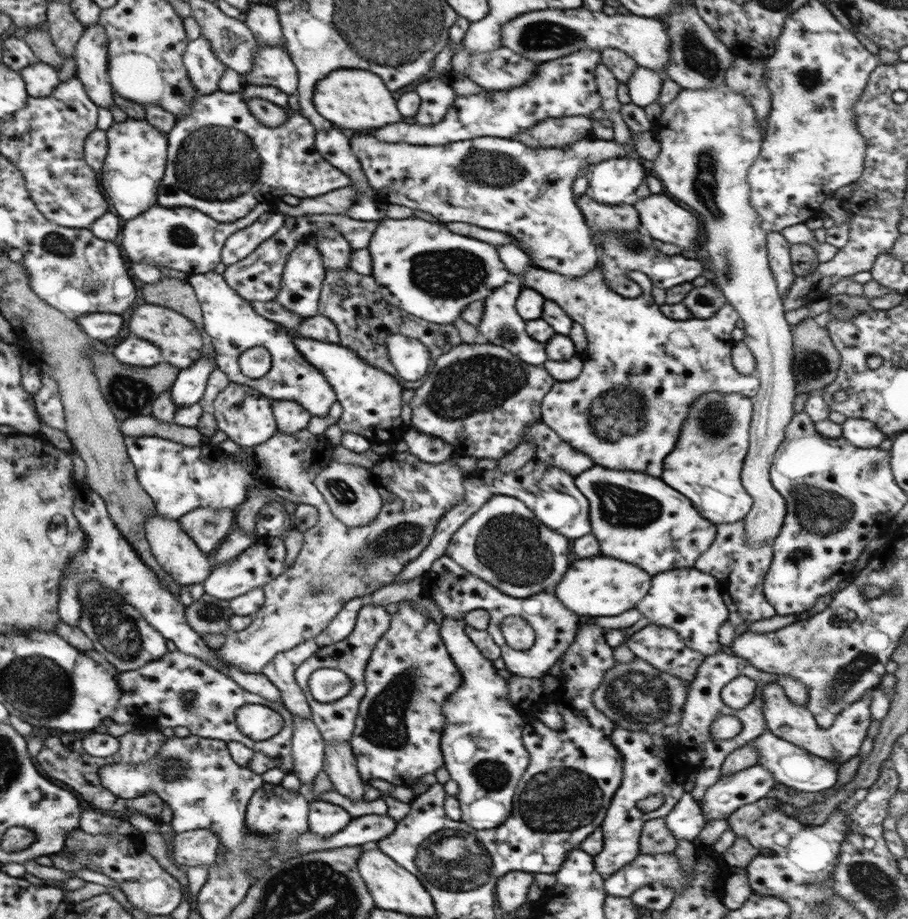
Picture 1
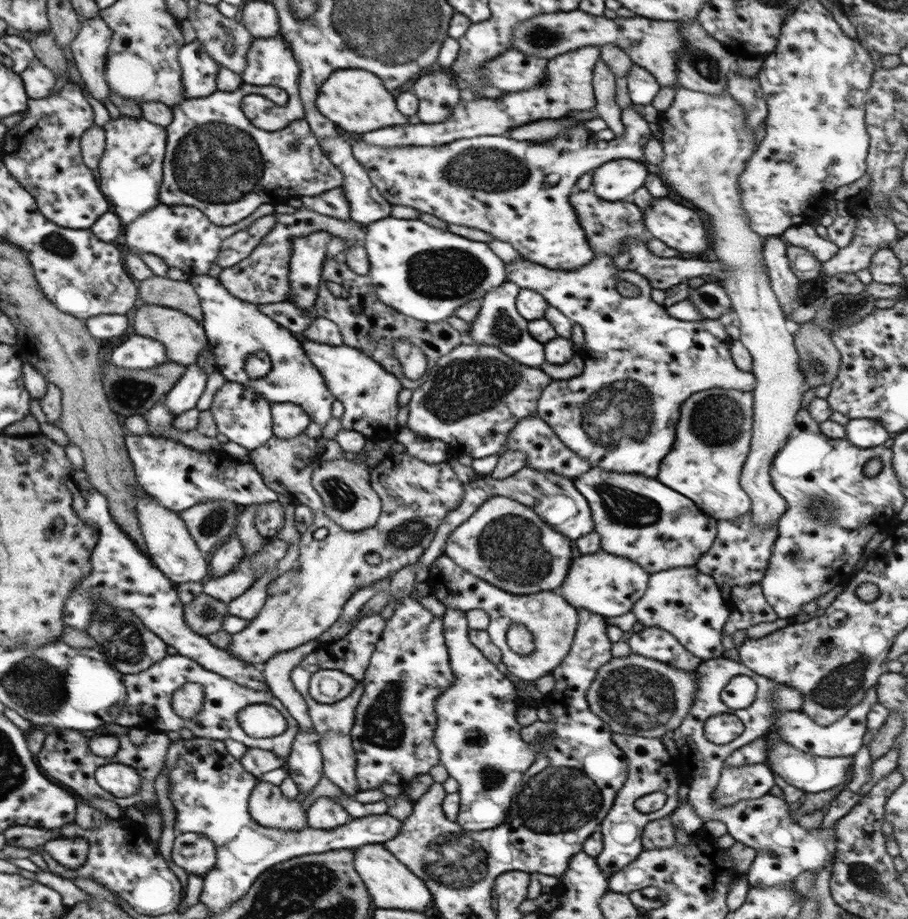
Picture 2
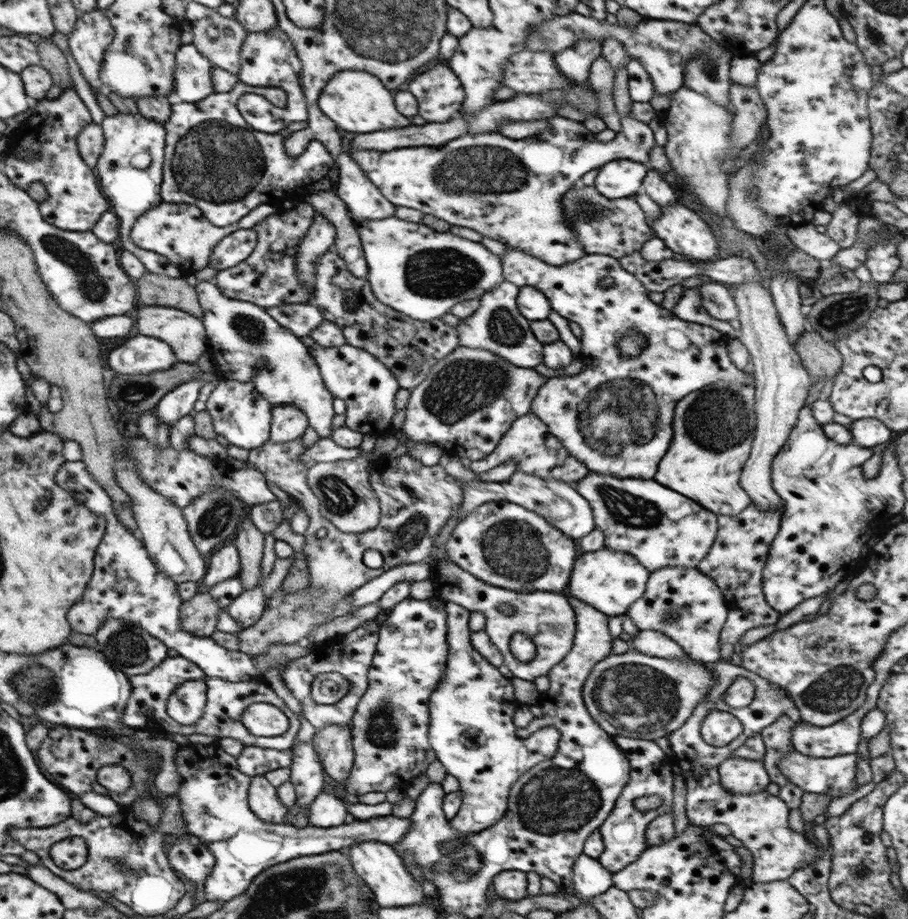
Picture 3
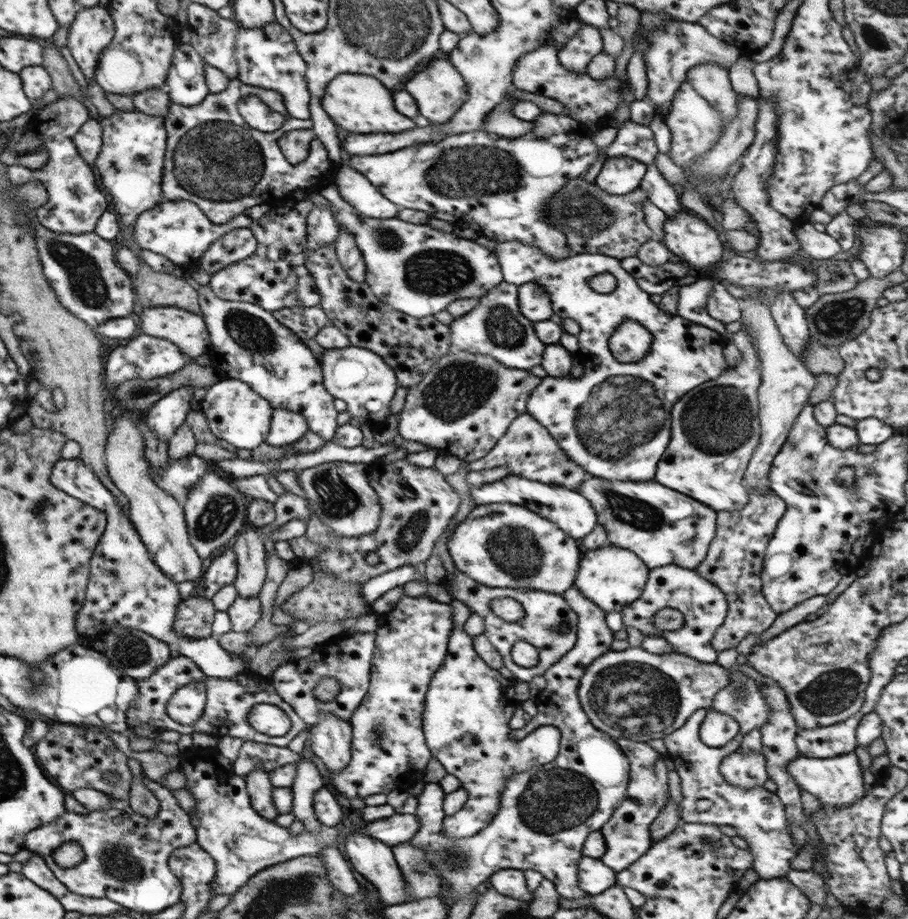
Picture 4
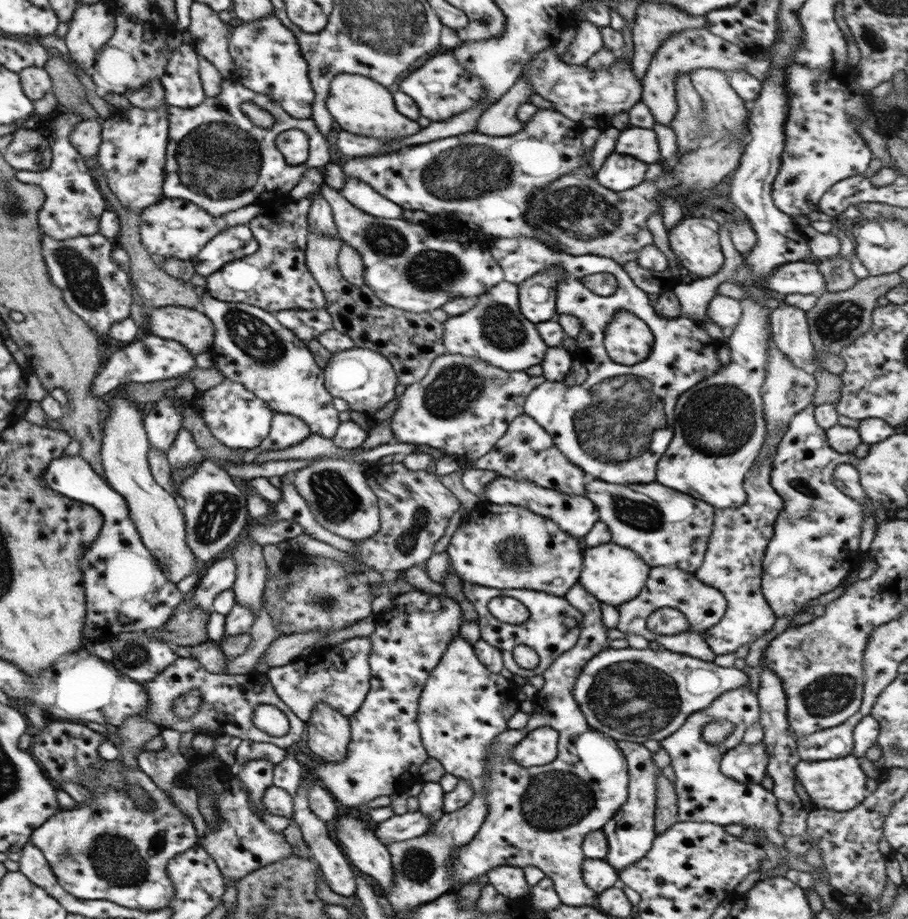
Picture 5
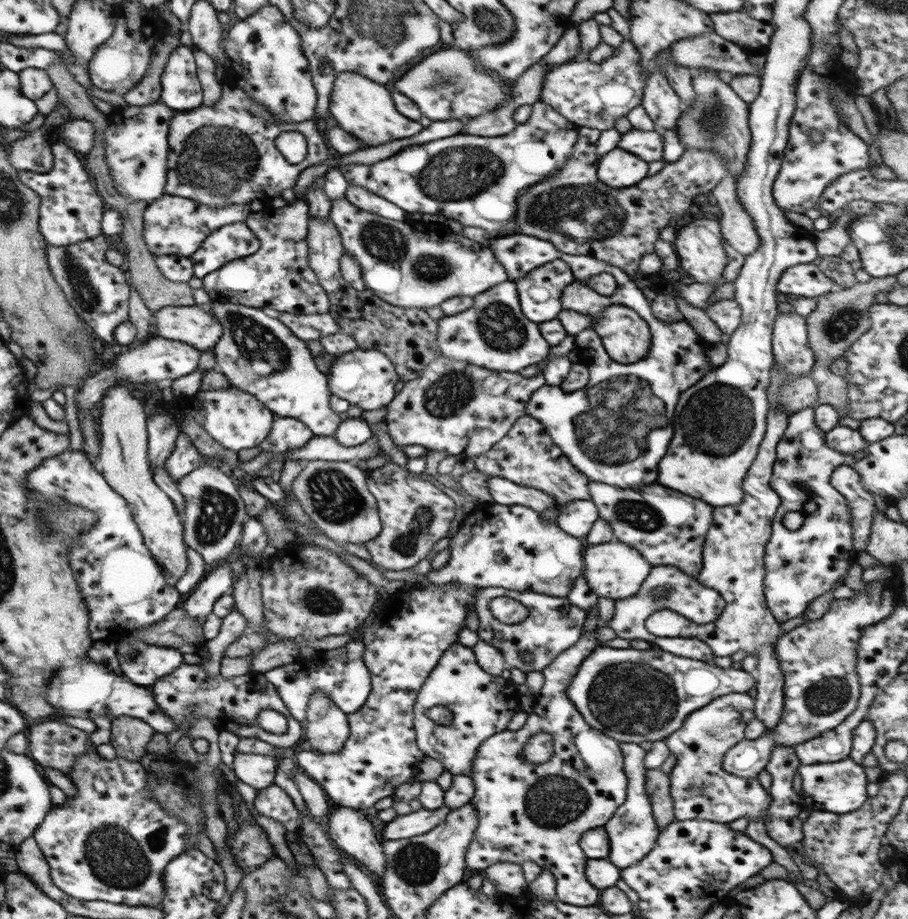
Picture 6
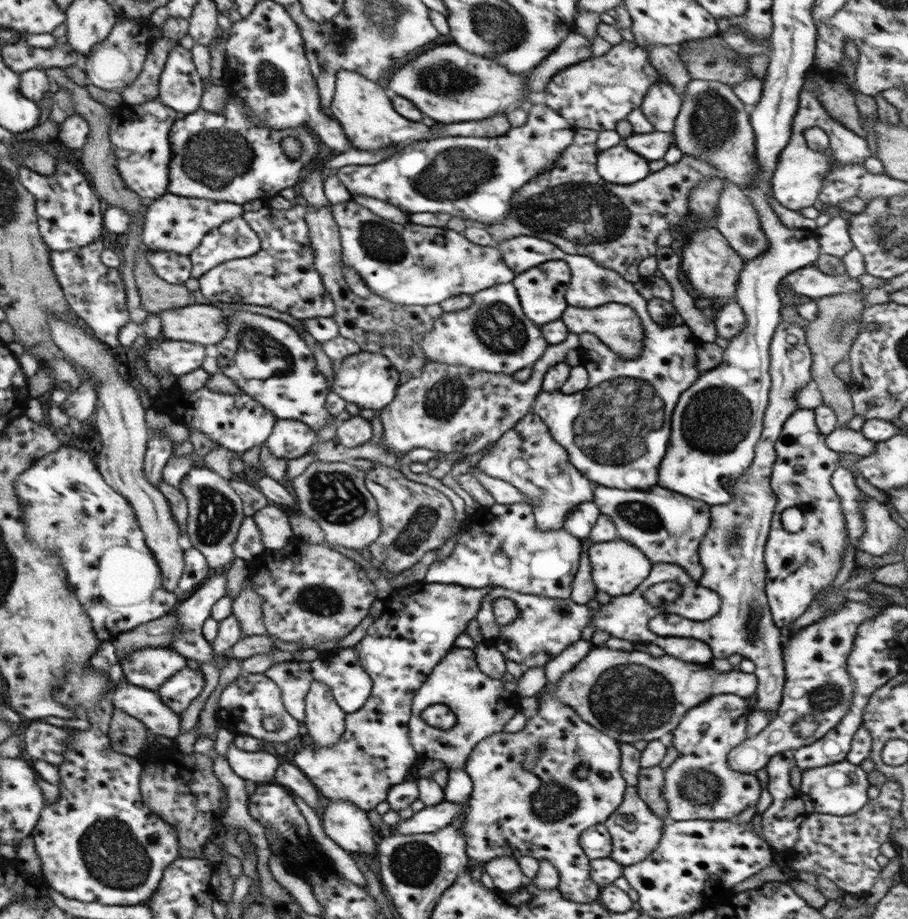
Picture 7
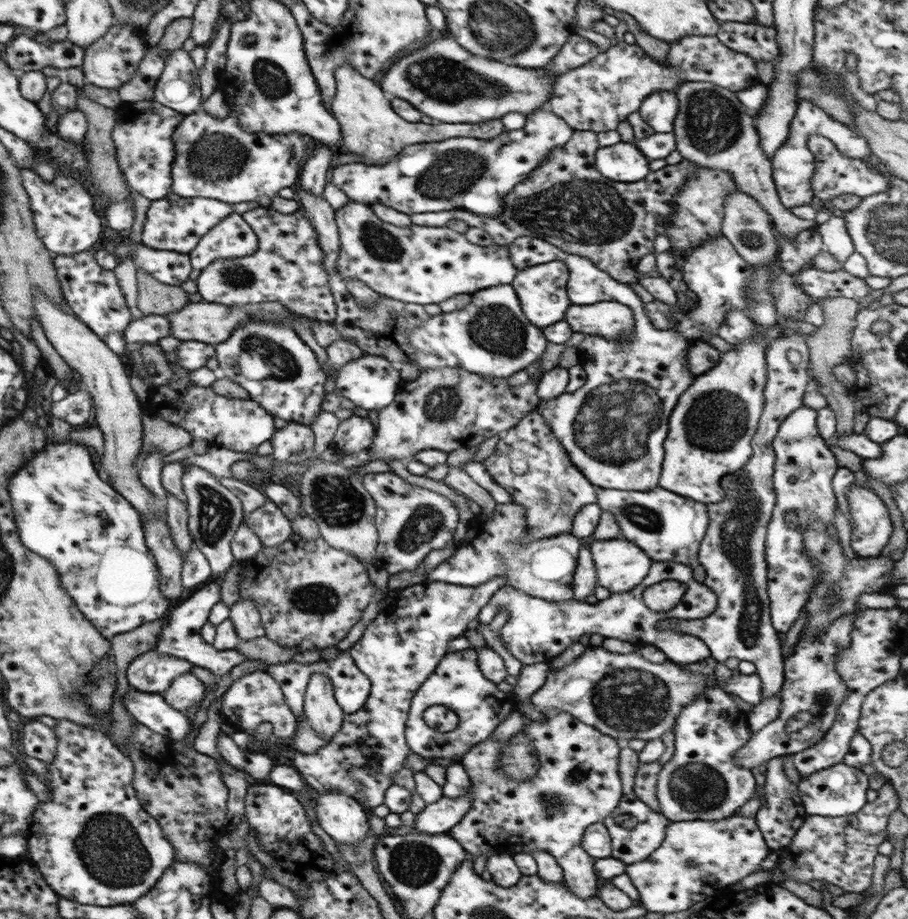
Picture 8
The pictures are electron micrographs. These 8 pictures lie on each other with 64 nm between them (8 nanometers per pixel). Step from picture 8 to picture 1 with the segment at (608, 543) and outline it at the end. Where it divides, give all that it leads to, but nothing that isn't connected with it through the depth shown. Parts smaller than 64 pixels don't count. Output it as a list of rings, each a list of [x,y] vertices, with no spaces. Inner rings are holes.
[[[601,554],[575,560],[561,582],[550,591],[579,618],[617,616],[631,610],[645,596],[650,585],[650,574],[637,565],[613,560]]]

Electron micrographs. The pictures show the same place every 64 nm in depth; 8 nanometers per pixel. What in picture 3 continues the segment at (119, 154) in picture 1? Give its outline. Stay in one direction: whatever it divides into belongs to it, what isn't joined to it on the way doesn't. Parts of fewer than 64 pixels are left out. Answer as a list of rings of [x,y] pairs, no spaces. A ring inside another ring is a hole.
[[[117,112],[112,116],[105,116],[101,120],[100,127],[102,128],[104,143],[94,170],[97,171],[97,176],[100,176],[100,187],[112,203],[111,211],[118,218],[118,235],[122,250],[128,250],[132,253],[149,273],[182,278],[184,272],[171,264],[165,256],[155,254],[151,250],[143,250],[143,248],[135,246],[130,239],[132,224],[136,222],[136,219],[144,212],[151,211],[161,201],[159,194],[164,158],[164,125],[141,116],[139,113]],[[141,152],[149,154],[151,162],[149,162],[147,168],[133,168],[130,160],[135,154],[141,154]]]

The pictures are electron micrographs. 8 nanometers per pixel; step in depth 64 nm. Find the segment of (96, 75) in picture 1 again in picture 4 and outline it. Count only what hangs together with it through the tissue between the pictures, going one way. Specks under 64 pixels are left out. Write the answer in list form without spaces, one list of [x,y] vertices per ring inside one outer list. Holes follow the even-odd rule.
[[[98,4],[78,8],[66,38],[66,47],[84,78],[94,78],[99,53],[114,33],[111,14]]]

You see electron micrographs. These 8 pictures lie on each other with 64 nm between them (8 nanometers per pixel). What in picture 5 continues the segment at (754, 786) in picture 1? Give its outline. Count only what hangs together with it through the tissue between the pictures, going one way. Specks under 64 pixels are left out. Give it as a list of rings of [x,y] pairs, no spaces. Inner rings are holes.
[[[763,741],[755,744],[739,743],[730,748],[720,760],[720,771],[723,776],[741,784],[759,783],[766,775],[768,754]]]

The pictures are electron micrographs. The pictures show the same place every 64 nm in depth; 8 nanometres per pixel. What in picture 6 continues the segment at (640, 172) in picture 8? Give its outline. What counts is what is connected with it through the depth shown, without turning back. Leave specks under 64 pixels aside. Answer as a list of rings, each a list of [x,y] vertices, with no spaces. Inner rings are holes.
[[[619,147],[603,154],[596,164],[596,177],[613,188],[633,186],[647,174],[647,163]]]

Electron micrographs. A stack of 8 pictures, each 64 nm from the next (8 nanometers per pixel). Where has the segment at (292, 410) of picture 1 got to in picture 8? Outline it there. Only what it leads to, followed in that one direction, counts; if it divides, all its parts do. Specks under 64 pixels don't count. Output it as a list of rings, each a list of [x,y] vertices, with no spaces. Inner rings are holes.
[[[289,421],[282,428],[274,429],[269,443],[276,462],[295,464],[311,456],[314,435],[309,426]]]

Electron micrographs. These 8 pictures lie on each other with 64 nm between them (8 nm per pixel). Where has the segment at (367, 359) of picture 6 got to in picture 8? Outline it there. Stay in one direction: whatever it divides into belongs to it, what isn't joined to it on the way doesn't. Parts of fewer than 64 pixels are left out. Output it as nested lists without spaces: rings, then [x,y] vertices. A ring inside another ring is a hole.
[[[363,354],[361,357],[349,362],[336,370],[334,390],[351,401],[355,407],[363,410],[380,410],[387,407],[395,397],[400,381],[398,369],[389,361],[376,355]]]

